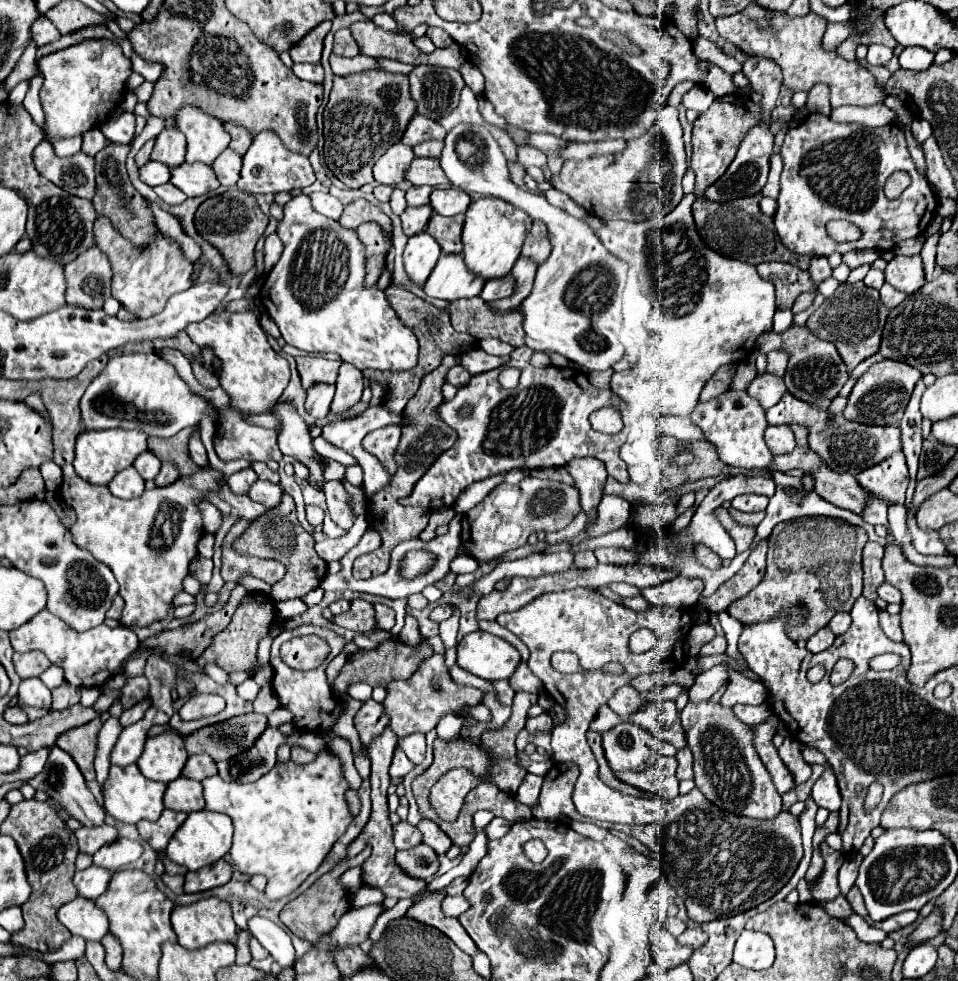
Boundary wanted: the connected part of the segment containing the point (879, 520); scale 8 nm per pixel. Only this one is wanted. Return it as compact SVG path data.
M873 500L873 504L869 504L869 508L865 508L863 520L869 524L883 524L887 534L891 534L891 528L887 522L887 506L881 504L881 500Z

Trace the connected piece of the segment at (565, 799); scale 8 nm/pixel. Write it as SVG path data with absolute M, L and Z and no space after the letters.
M555 764L547 774L545 782L539 794L537 806L531 808L533 818L539 820L559 820L559 816L567 816L571 820L585 820L581 816L571 800L573 786L579 778L579 768L577 764Z

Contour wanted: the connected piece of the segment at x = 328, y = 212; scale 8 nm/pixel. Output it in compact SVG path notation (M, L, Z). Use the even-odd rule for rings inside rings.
M313 192L311 194L311 200L313 200L313 208L327 216L327 218L333 218L333 220L339 220L341 214L343 214L343 204L341 200L337 200L335 196L331 194L325 194L325 192Z

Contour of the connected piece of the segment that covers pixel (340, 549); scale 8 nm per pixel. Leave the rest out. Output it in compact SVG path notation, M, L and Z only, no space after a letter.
M365 514L357 516L353 528L351 528L345 536L341 536L341 538L337 538L337 540L325 540L325 542L315 544L315 550L317 550L319 558L323 558L327 564L339 560L341 554L349 552L349 548L353 548L353 546L357 544L359 536L367 530L367 526L369 526L369 524L367 524L367 516L365 516Z

